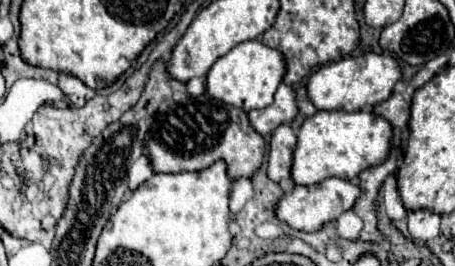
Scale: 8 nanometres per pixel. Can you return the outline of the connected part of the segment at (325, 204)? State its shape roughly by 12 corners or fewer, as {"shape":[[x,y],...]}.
{"shape":[[327,177],[293,187],[275,205],[279,221],[317,231],[349,211],[357,185]]}

